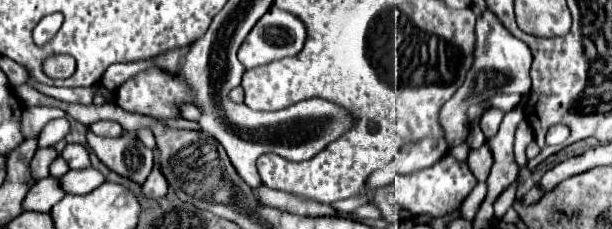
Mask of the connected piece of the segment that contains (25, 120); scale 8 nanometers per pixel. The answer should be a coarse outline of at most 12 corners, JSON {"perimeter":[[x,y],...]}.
{"perimeter":[[48,106],[22,112],[22,136],[38,138],[42,128],[66,112]]}

